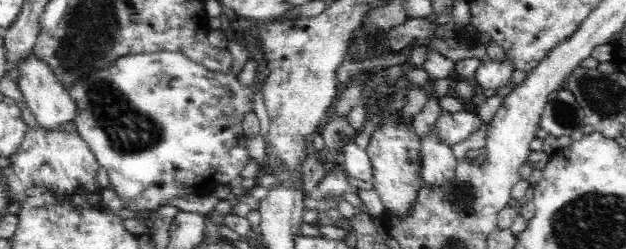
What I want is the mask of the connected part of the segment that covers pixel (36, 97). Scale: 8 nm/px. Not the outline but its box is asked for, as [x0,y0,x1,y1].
[18,52,76,130]

